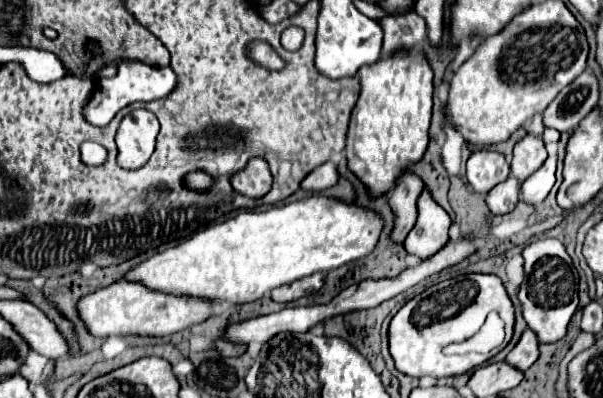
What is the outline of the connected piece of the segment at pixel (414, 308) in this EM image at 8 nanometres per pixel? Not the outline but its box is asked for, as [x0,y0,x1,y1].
[389,274,515,378]

